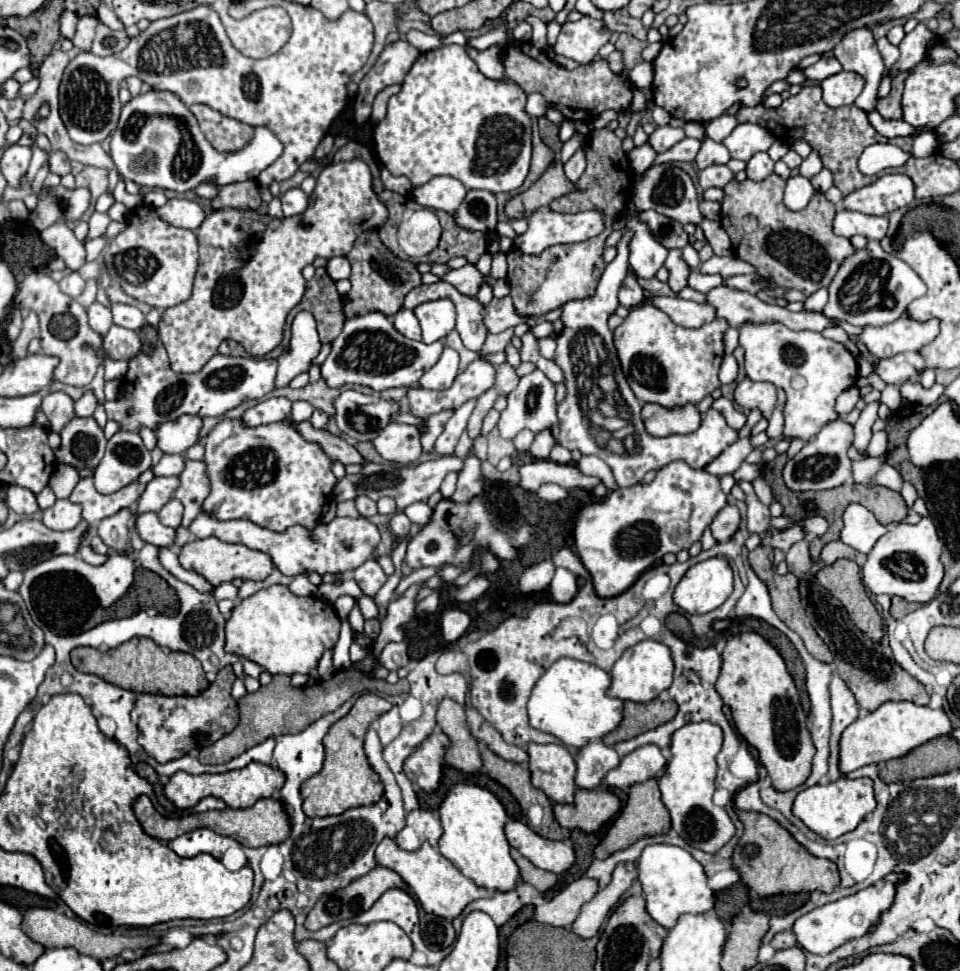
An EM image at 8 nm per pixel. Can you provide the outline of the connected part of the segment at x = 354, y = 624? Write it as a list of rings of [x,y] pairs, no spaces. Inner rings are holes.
[[[357,604],[354,606],[354,611],[350,613],[348,621],[350,621],[350,627],[354,629],[356,635],[364,635],[364,631],[362,631],[362,629],[364,629],[364,617],[362,617],[362,613],[360,613]]]

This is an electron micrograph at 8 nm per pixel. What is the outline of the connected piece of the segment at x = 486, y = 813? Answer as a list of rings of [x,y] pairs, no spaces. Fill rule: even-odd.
[[[458,783],[450,789],[440,805],[440,821],[444,833],[440,837],[438,849],[478,887],[508,893],[510,889],[516,889],[520,881],[520,869],[510,855],[510,845],[504,835],[506,819],[508,815],[504,805],[496,799],[494,793],[478,785]]]

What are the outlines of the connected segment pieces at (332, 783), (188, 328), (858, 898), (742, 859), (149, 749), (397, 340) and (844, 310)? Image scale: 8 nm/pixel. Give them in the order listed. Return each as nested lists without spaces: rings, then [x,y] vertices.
[[[368,693],[368,695],[358,697],[358,701],[350,709],[350,713],[330,727],[330,731],[324,737],[324,749],[326,749],[324,767],[318,775],[306,779],[302,783],[302,791],[300,791],[302,799],[304,799],[302,807],[308,817],[340,815],[346,809],[360,807],[360,805],[374,805],[382,799],[384,785],[382,785],[378,773],[374,773],[374,769],[370,769],[370,763],[366,761],[364,735],[366,735],[366,729],[390,707],[392,707],[390,701],[386,701],[384,697]]]
[[[354,159],[330,163],[322,169],[316,181],[318,183],[310,195],[310,205],[300,215],[300,227],[276,225],[274,217],[260,215],[256,211],[222,209],[212,211],[196,229],[200,265],[196,271],[192,297],[180,305],[168,307],[158,325],[158,335],[170,357],[170,369],[176,373],[198,373],[198,369],[202,369],[202,365],[206,365],[206,361],[218,353],[218,347],[224,339],[238,341],[252,357],[262,357],[272,351],[282,341],[282,329],[288,313],[304,295],[306,279],[302,277],[302,269],[316,257],[330,259],[334,255],[346,255],[352,249],[354,239],[364,229],[378,229],[386,221],[386,207],[372,191],[370,169],[364,161]]]
[[[892,873],[892,875],[884,877],[880,885],[870,885],[850,897],[842,897],[834,903],[828,903],[824,907],[818,907],[818,909],[802,915],[792,927],[792,931],[798,939],[798,945],[808,953],[826,955],[826,953],[838,949],[840,945],[844,945],[846,941],[870,935],[872,929],[878,925],[878,921],[882,921],[882,913],[886,913],[886,909],[890,909],[890,905],[894,903],[894,893],[898,889],[898,881],[904,881],[904,879],[906,879],[906,873]]]
[[[738,811],[744,823],[744,835],[734,851],[734,867],[740,871],[742,881],[758,895],[780,895],[800,891],[832,893],[840,885],[840,873],[834,861],[806,853],[794,837],[772,817],[756,811]]]
[[[232,667],[220,669],[216,681],[194,697],[166,697],[166,695],[138,695],[138,743],[144,751],[158,763],[168,763],[178,759],[192,749],[202,749],[216,743],[220,737],[230,733],[238,725],[238,703],[232,699],[230,689],[236,681]]]
[[[366,313],[346,319],[342,333],[334,339],[326,361],[320,365],[320,375],[332,389],[348,383],[364,385],[374,391],[384,391],[390,387],[412,387],[418,383],[424,371],[438,363],[442,349],[444,339],[430,345],[424,341],[412,341],[398,333],[384,313]]]
[[[870,241],[866,249],[846,257],[828,287],[830,299],[822,309],[824,315],[848,321],[852,325],[888,325],[906,313],[906,307],[926,293],[924,281],[902,259],[886,253],[878,241]]]

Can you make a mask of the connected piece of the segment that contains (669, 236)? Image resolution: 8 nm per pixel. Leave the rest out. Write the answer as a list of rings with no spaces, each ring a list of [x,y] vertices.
[[[642,211],[638,217],[642,217],[646,225],[650,225],[650,233],[654,233],[654,239],[660,241],[666,249],[672,249],[672,247],[680,249],[688,243],[688,233],[684,231],[680,221],[674,221],[656,211]]]

